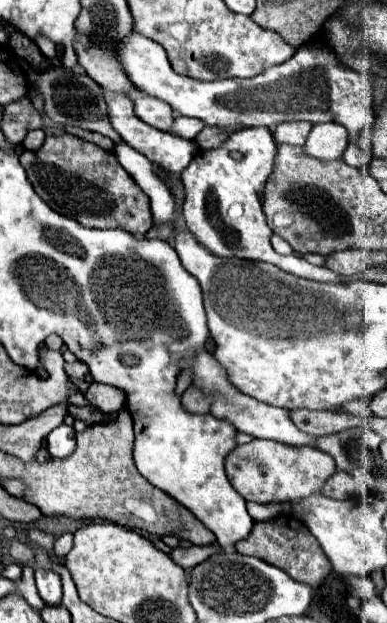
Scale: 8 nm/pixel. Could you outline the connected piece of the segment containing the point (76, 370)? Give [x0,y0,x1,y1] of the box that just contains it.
[66,361,86,379]

